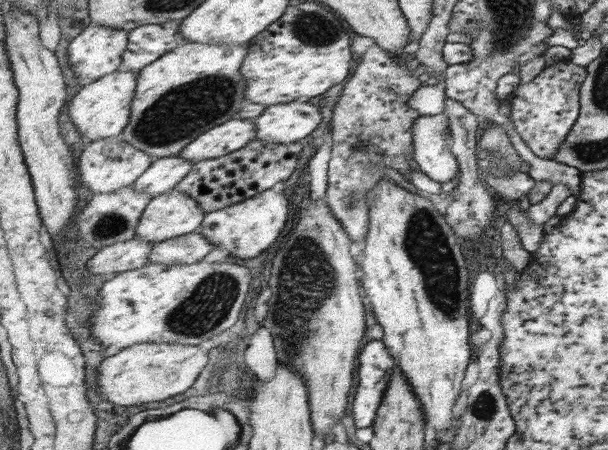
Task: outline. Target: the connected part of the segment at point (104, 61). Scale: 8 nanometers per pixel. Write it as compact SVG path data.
M91 24L68 46L69 64L80 79L91 78L92 82L116 72L129 46L129 31L108 26Z

